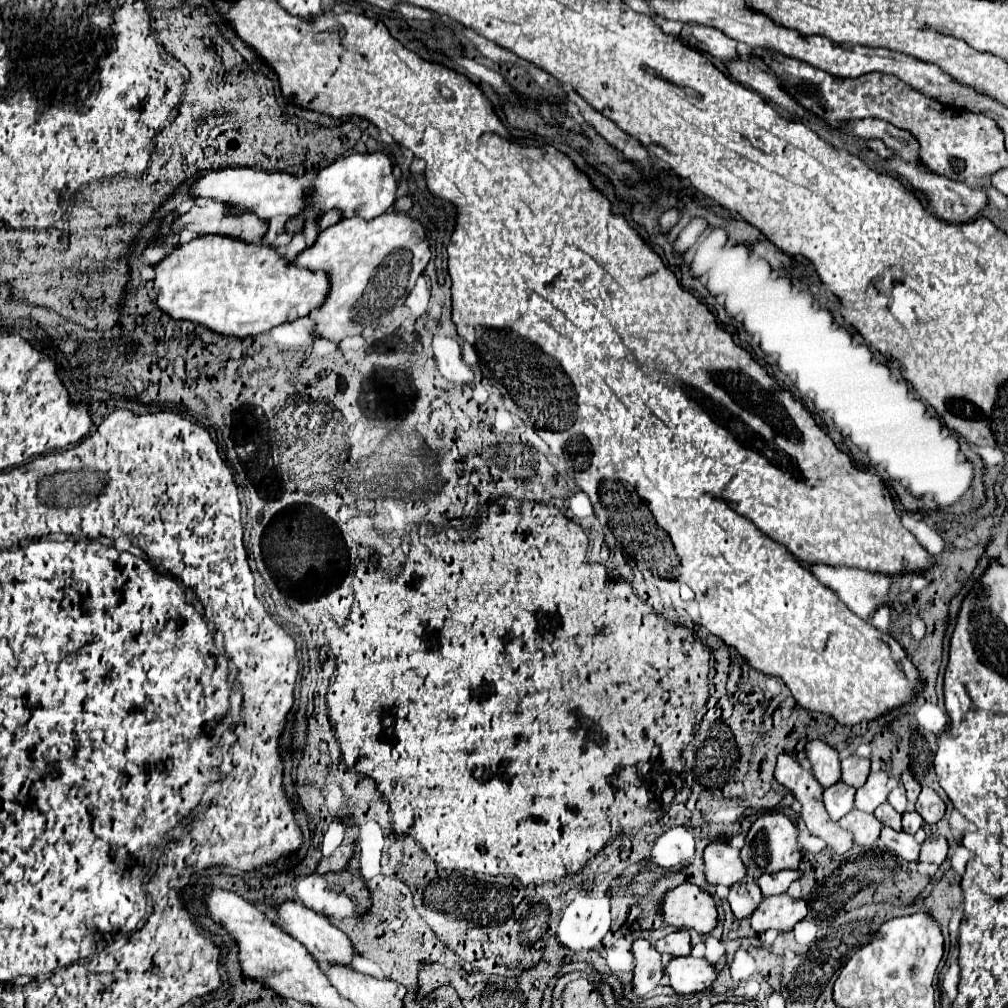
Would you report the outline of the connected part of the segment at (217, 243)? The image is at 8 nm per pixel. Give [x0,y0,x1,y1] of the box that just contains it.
[154,235,330,337]

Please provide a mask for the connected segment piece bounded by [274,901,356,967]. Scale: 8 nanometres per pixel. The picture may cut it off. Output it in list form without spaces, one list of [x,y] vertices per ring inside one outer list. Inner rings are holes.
[[[284,901],[274,911],[282,919],[280,927],[284,931],[288,931],[294,939],[298,939],[302,945],[306,945],[306,949],[312,953],[312,957],[316,961],[330,963],[330,965],[346,965],[346,967],[352,963],[352,957],[356,955],[352,941],[346,937],[346,933],[342,933],[338,927],[334,927],[326,917],[318,917],[318,913],[310,911],[308,907],[304,907],[302,903],[296,903],[296,901]]]

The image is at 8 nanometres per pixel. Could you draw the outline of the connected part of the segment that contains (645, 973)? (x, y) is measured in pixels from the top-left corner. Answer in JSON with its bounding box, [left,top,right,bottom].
[632,939,664,997]

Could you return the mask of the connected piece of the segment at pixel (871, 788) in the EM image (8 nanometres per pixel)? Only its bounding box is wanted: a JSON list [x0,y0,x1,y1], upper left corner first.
[856,771,890,813]

